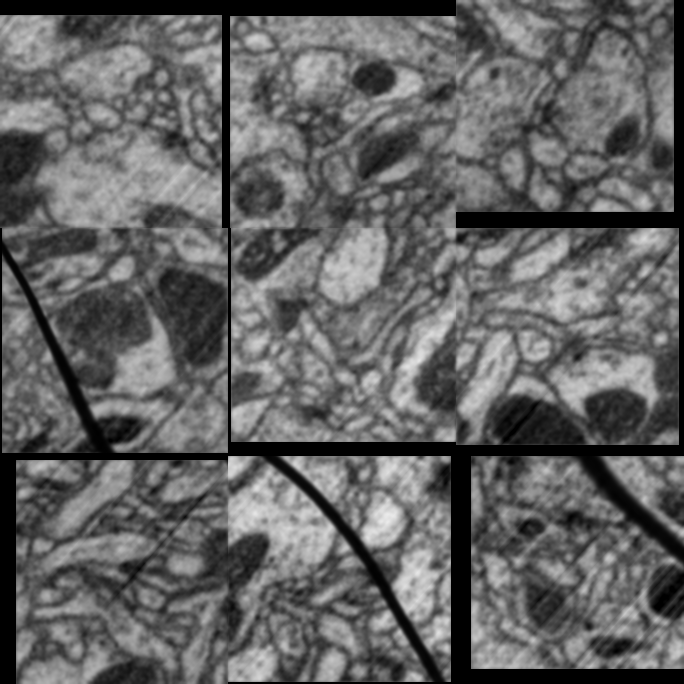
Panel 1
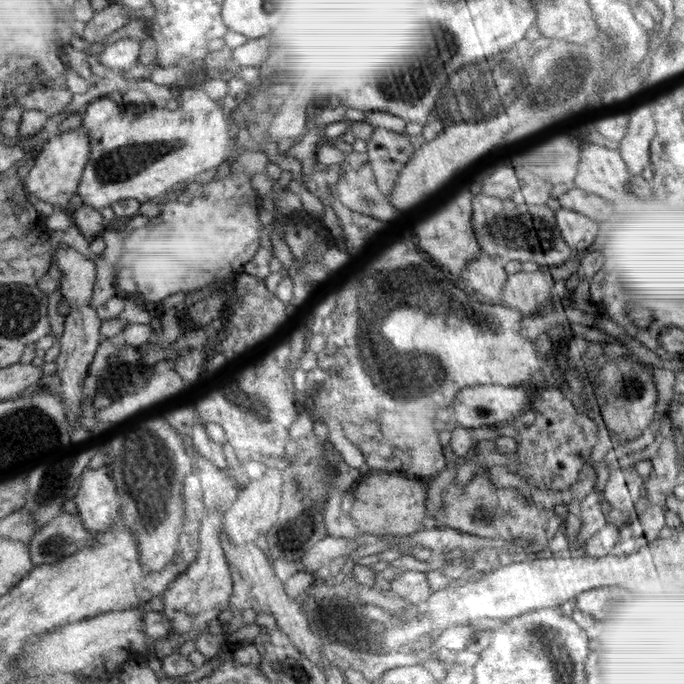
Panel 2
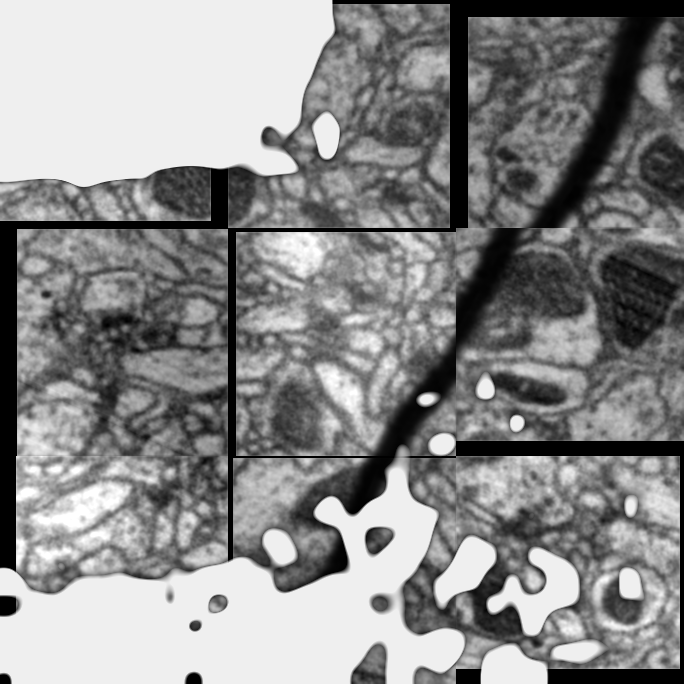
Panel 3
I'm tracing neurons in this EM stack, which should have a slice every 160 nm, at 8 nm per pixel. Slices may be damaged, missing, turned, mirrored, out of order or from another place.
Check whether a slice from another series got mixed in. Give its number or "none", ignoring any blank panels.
none

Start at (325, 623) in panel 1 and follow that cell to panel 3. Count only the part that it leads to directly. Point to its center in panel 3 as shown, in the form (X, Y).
(375, 221)

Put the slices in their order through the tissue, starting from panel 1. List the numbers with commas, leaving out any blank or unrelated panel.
1, 3, 2

